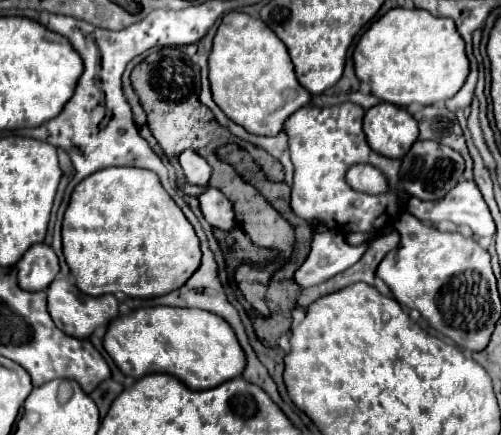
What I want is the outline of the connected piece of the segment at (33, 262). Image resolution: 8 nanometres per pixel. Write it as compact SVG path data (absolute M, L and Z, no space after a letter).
M37 244L23 254L17 262L17 282L27 292L47 290L59 272L59 262L55 252L47 244Z

